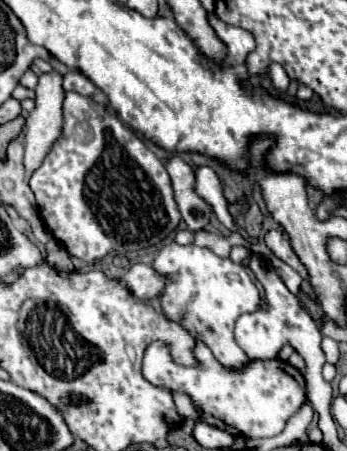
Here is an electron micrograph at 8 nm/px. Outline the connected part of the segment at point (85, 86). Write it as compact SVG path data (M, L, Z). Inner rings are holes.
M69 72L63 76L63 88L65 92L77 92L83 96L91 96L95 92L95 86L89 78L85 78L81 72Z

